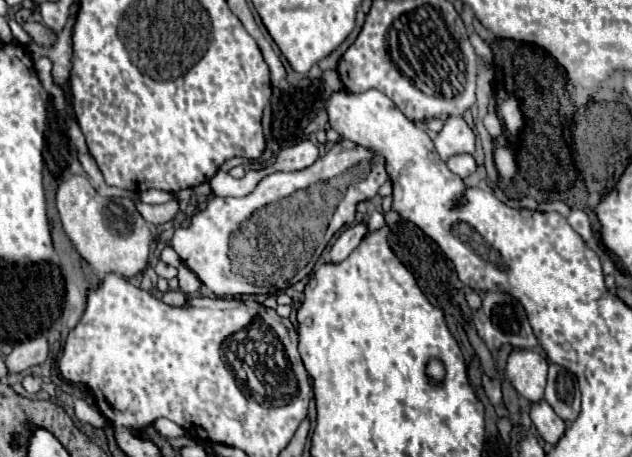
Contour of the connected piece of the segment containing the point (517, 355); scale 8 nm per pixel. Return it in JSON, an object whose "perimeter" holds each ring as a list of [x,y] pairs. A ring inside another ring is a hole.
{"perimeter":[[[514,349],[510,353],[506,377],[528,403],[540,403],[544,399],[546,375],[548,363],[540,353],[530,349]]]}

